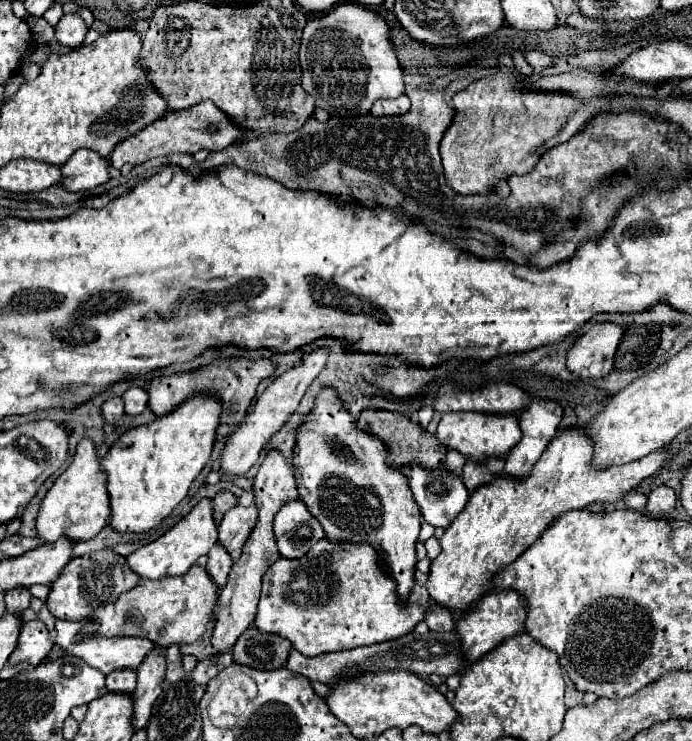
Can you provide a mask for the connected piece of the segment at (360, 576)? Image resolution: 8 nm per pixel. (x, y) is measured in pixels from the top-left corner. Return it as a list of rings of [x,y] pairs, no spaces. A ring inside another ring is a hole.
[[[321,539],[321,543],[313,545],[311,551],[307,555],[303,555],[301,559],[277,559],[265,573],[263,577],[263,591],[261,591],[261,601],[259,601],[259,609],[257,609],[257,617],[255,617],[255,627],[261,631],[261,633],[273,633],[273,635],[279,635],[283,639],[289,639],[291,641],[291,647],[297,649],[299,653],[307,655],[307,657],[315,657],[315,655],[321,655],[321,653],[327,653],[327,651],[343,651],[343,649],[355,649],[355,647],[361,647],[361,645],[373,645],[373,643],[381,643],[381,641],[391,641],[391,639],[397,639],[405,633],[409,633],[419,621],[423,621],[425,617],[425,611],[427,609],[421,609],[419,605],[411,605],[411,603],[401,603],[397,593],[395,593],[395,581],[391,579],[391,575],[387,573],[385,565],[381,563],[379,559],[379,553],[375,551],[373,545],[353,545],[353,543],[329,543],[327,539]]]

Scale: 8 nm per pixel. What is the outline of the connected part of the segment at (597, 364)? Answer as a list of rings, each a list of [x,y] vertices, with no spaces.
[[[595,323],[581,335],[567,353],[567,369],[585,379],[599,379],[613,371],[613,355],[617,351],[623,329],[613,323]]]

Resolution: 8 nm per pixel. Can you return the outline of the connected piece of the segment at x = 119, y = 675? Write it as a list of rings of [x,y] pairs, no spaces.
[[[113,671],[107,675],[107,689],[111,693],[123,693],[123,695],[129,695],[135,691],[135,677],[137,673],[133,671]]]

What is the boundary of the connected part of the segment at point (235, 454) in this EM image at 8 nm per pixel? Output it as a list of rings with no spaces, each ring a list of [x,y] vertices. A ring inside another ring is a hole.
[[[317,349],[309,355],[305,355],[303,363],[299,367],[295,367],[293,371],[287,371],[285,375],[281,375],[279,379],[275,379],[267,389],[265,393],[259,397],[255,409],[247,415],[245,423],[239,425],[227,439],[225,443],[225,449],[221,453],[221,473],[227,473],[227,475],[245,475],[253,463],[259,459],[259,453],[261,449],[269,443],[269,439],[289,421],[289,417],[297,411],[299,407],[299,401],[301,397],[305,395],[307,387],[311,385],[311,381],[321,373],[321,369],[325,367],[325,361],[327,361],[327,355],[329,351],[325,349]]]

